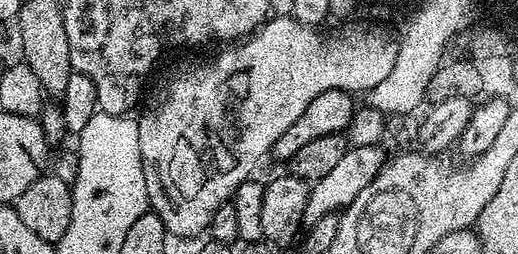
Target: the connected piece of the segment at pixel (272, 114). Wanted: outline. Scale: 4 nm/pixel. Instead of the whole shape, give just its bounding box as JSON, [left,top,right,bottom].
[137,16,398,237]

